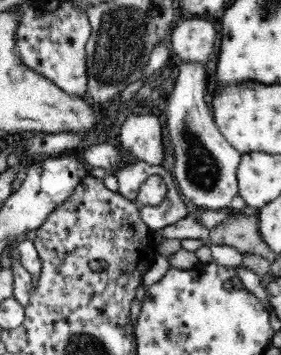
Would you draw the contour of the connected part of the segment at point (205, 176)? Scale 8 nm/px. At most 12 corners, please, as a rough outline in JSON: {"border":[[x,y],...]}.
{"border":[[179,61],[167,119],[180,193],[227,209],[238,153],[204,102],[202,62]]}

